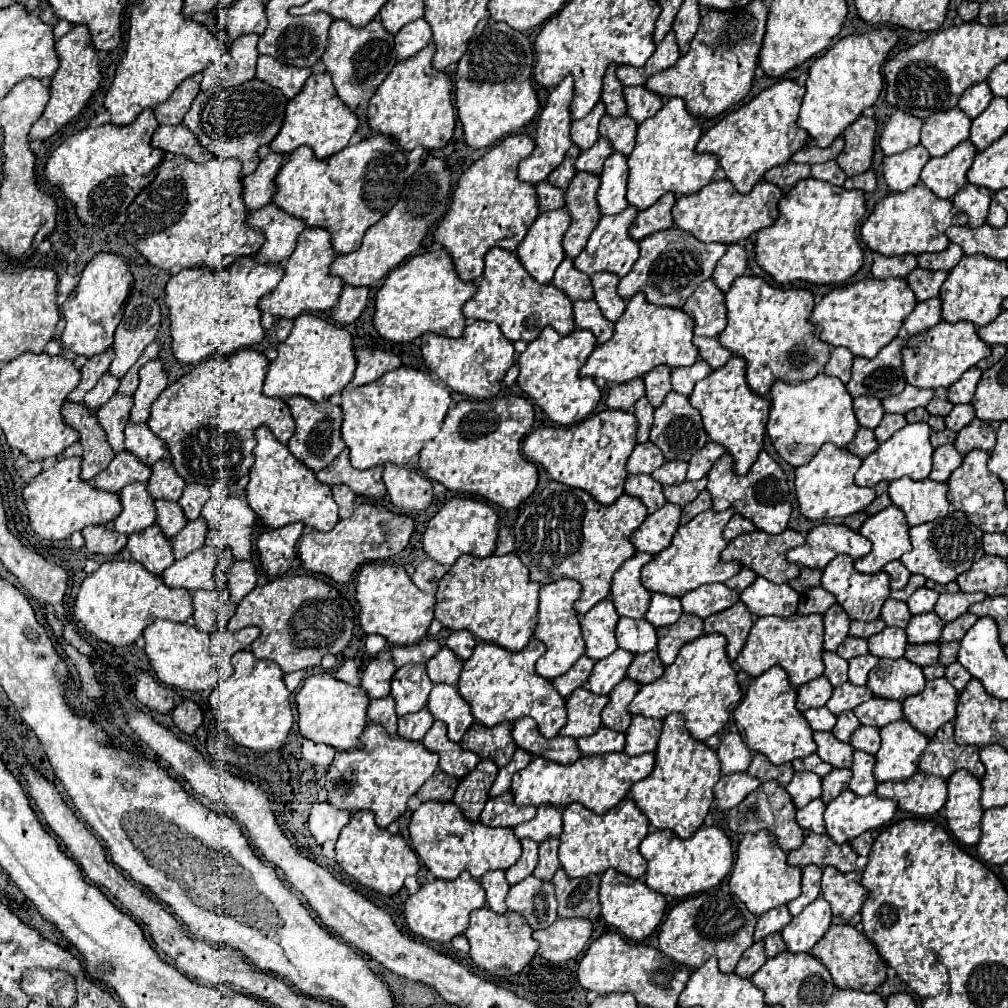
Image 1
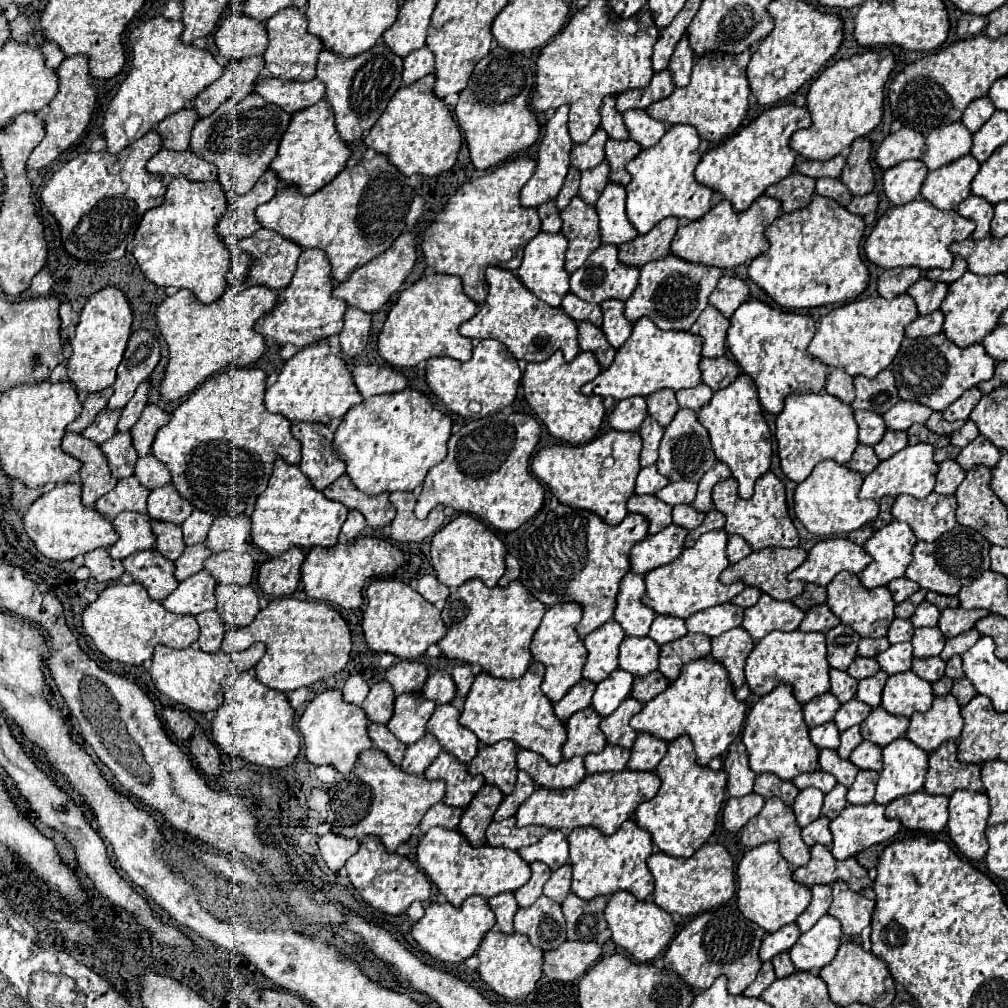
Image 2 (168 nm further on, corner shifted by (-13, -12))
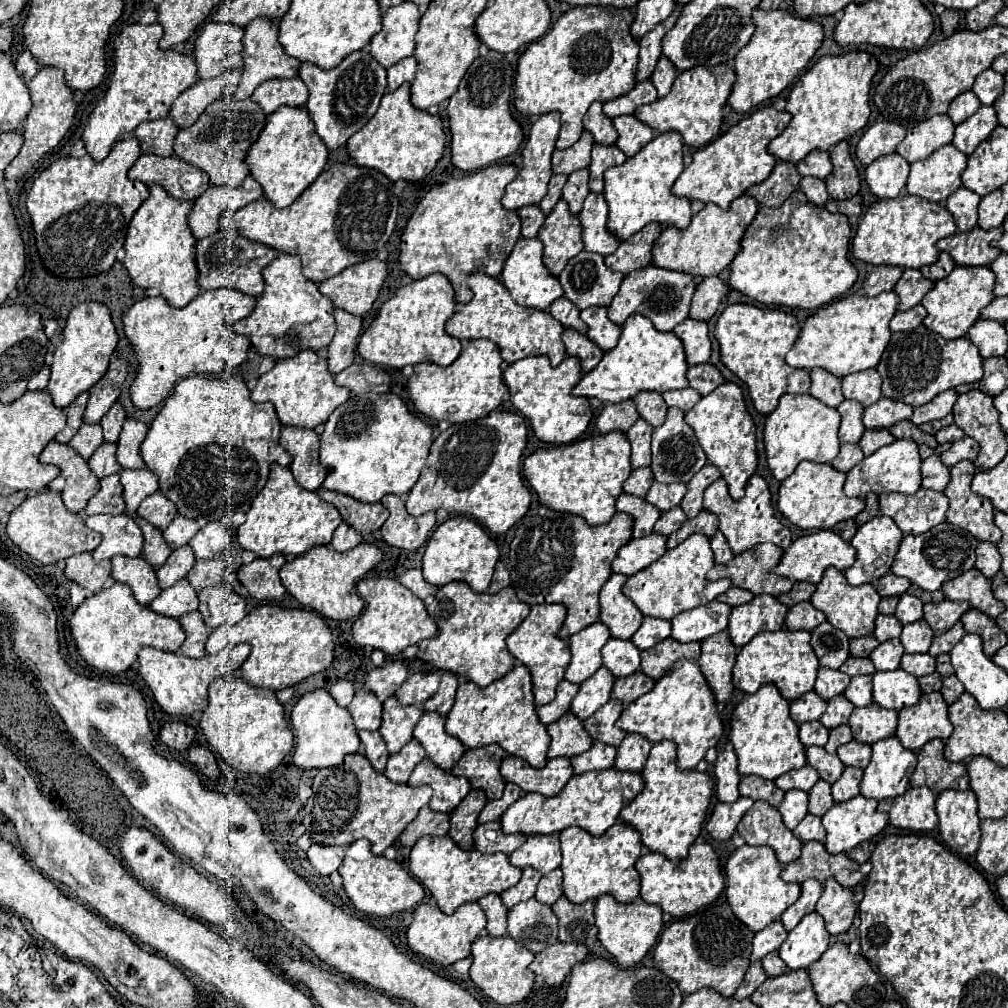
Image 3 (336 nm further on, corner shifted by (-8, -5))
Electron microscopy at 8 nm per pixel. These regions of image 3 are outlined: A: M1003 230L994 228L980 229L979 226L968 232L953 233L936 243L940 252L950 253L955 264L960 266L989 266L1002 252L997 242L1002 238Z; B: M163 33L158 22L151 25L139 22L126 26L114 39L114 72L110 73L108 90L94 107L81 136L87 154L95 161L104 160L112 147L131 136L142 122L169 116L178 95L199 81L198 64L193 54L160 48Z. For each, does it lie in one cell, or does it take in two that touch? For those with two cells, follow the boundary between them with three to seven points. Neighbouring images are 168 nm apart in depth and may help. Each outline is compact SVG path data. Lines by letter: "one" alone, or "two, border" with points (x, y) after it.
A: one
B: one

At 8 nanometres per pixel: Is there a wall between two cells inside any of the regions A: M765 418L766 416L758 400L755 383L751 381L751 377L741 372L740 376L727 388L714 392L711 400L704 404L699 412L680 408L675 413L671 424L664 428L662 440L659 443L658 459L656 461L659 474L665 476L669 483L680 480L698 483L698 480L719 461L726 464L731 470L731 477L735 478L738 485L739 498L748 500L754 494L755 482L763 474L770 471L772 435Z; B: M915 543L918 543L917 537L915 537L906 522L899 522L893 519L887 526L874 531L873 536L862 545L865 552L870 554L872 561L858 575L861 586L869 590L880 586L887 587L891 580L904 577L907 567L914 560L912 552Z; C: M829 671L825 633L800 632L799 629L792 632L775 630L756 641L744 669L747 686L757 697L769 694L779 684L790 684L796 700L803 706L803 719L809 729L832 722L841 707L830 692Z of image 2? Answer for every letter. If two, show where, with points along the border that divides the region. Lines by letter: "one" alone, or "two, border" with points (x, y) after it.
A: two, border (697, 413), (696, 419), (705, 428), (711, 451), (718, 460)
B: one
C: two, border (829, 692), (825, 691), (802, 704)

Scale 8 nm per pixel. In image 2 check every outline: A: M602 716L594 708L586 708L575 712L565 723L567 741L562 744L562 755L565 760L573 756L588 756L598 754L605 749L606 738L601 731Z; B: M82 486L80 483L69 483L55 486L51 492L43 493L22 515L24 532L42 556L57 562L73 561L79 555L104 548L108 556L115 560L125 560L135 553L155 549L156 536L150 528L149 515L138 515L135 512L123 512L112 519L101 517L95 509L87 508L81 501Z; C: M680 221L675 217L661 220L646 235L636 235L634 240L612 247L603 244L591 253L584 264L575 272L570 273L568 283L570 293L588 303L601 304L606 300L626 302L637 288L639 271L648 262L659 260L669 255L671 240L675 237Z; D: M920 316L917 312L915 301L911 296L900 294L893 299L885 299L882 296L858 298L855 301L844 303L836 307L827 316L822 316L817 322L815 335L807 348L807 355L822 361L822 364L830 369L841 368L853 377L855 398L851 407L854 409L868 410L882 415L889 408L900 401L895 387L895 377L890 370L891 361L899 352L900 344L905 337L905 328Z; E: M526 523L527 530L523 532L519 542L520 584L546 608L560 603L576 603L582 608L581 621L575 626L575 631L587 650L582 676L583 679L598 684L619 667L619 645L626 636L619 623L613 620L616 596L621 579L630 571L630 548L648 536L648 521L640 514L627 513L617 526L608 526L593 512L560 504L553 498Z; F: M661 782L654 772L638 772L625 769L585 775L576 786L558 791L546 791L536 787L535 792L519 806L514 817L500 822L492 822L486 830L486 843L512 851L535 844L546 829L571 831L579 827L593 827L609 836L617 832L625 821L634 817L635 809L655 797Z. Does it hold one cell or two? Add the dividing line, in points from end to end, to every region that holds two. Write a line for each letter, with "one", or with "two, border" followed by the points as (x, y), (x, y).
A: one
B: two, border (110, 519), (111, 528), (117, 538), (106, 549)
C: two, border (618, 247), (618, 259), (626, 265), (633, 265), (639, 269)
D: two, border (888, 368), (882, 369), (869, 378), (865, 375), (853, 377)
E: two, border (612, 619), (596, 627), (581, 638)
F: two, border (514, 817), (515, 823), (519, 827), (533, 824), (545, 829)

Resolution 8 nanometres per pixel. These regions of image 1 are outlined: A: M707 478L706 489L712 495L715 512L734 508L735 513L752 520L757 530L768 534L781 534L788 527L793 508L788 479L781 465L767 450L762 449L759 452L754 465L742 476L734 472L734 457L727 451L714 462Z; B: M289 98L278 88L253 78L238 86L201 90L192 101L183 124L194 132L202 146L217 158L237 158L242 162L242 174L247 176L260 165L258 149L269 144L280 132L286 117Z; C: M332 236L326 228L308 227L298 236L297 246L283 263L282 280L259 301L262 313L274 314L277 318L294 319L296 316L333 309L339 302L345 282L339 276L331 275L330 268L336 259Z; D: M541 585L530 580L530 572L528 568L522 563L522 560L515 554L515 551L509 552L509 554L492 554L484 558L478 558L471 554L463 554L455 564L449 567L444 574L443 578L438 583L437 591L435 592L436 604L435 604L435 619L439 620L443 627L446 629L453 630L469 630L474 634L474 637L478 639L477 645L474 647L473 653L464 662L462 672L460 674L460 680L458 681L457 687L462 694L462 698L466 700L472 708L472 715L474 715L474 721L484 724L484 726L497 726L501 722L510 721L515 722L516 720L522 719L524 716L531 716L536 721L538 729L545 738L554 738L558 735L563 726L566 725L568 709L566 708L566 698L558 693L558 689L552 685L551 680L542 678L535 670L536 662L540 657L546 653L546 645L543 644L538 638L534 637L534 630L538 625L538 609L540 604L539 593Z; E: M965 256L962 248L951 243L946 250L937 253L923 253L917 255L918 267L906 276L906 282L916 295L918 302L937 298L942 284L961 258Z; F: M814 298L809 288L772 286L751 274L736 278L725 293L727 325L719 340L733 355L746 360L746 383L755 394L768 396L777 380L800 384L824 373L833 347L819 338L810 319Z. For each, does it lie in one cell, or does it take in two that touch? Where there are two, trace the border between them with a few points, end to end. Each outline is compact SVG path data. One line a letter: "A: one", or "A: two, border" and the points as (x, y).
A: one
B: one
C: one
D: two, border (533, 637), (523, 647), (516, 650), (508, 649), (493, 641), (478, 640)
E: two, border (918, 267), (927, 267), (931, 270), (943, 270), (946, 272)
F: one

